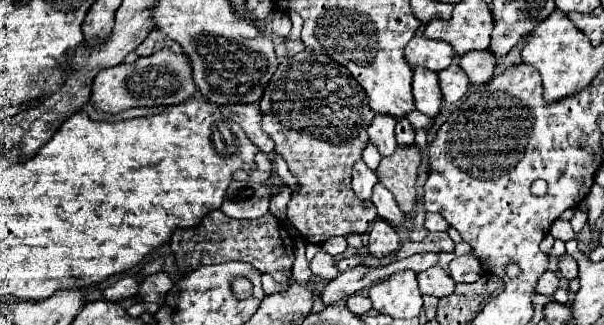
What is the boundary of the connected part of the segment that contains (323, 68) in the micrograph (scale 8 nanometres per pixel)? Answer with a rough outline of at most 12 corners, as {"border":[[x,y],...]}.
{"border":[[323,53],[281,59],[259,107],[301,183],[309,243],[369,233],[351,169],[375,111]]}

